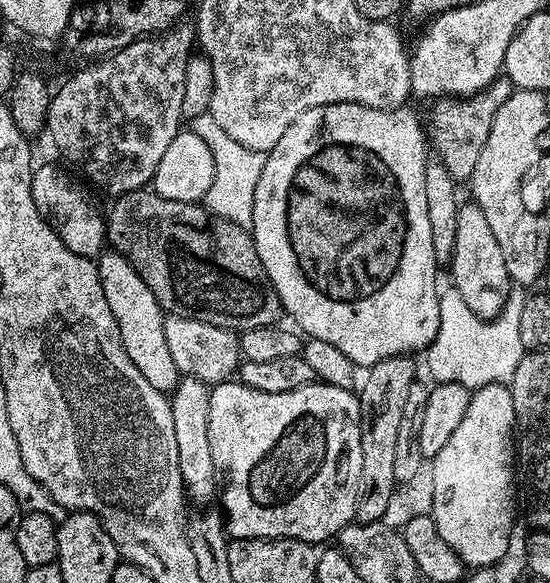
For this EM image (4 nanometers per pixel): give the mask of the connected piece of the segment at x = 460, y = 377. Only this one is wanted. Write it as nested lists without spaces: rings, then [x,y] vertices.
[[[452,287],[446,288],[445,293],[439,296],[439,331],[429,348],[424,350],[425,365],[429,368],[429,373],[437,383],[459,383],[471,391],[479,387],[487,387],[491,383],[508,383],[515,375],[515,367],[519,367],[521,358],[525,356],[527,350],[523,339],[519,339],[519,314],[523,311],[527,293],[524,288],[517,287],[510,292],[505,300],[503,311],[498,317],[491,321],[484,321],[467,303],[463,303],[463,295]]]

